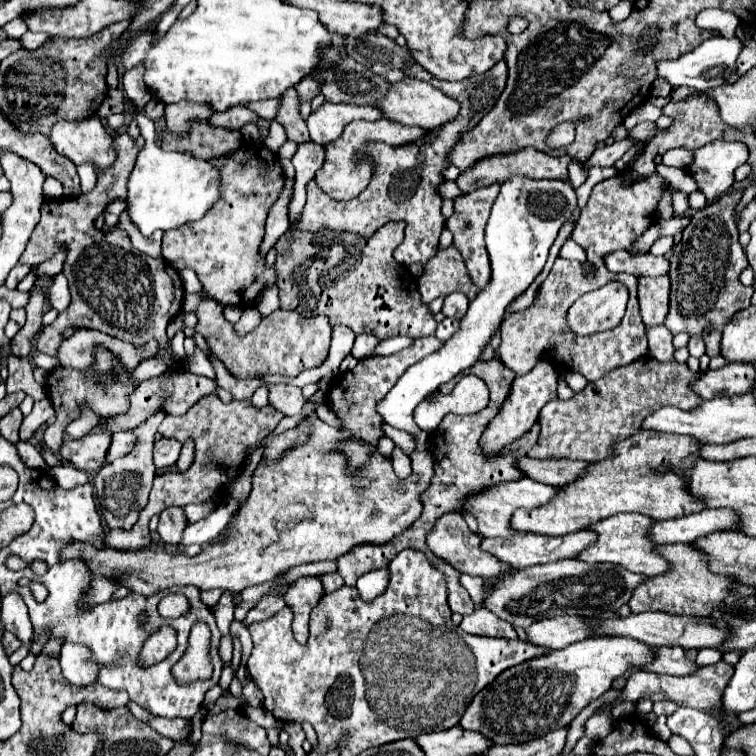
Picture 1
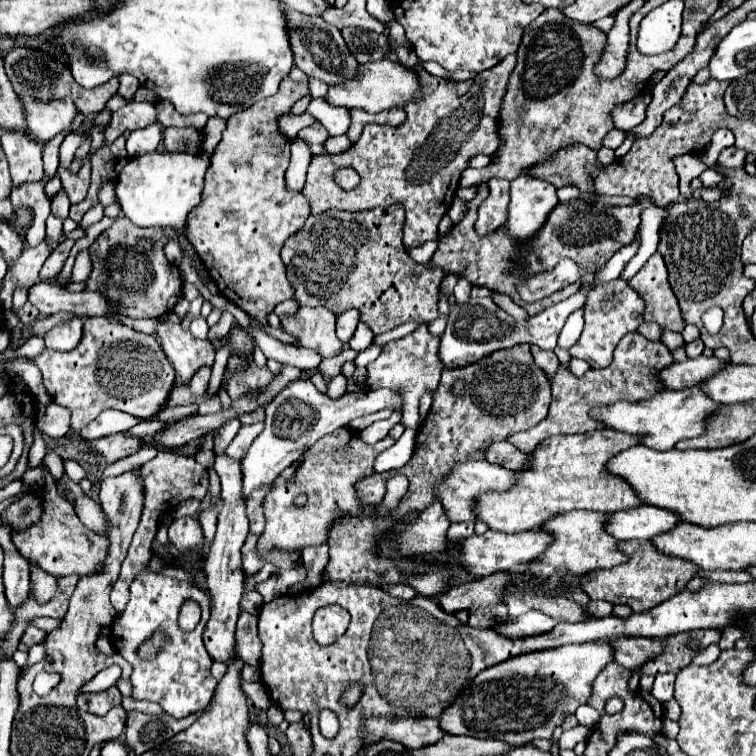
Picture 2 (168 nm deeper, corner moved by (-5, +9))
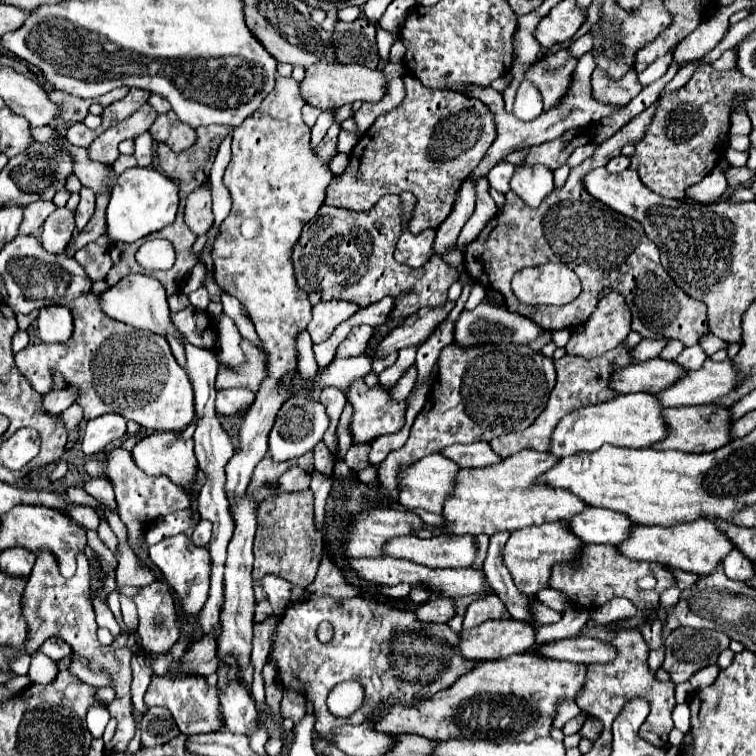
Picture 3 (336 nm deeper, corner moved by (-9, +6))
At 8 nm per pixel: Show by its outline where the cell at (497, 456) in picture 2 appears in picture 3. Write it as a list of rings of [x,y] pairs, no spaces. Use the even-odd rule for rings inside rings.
[[[474,442],[474,444],[452,444],[440,450],[440,454],[452,462],[456,462],[460,468],[476,468],[476,466],[490,466],[492,462],[498,462],[500,456],[492,454],[492,448],[488,442]]]

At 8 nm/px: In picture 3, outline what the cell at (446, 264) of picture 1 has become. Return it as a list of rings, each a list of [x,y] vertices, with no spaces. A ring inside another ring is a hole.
[[[650,106],[612,138],[602,142],[588,160],[570,170],[570,176],[562,188],[554,186],[554,190],[536,210],[524,206],[514,192],[508,192],[504,212],[496,214],[480,232],[480,236],[466,248],[466,272],[480,286],[500,292],[510,312],[534,320],[542,330],[554,332],[586,324],[608,282],[612,292],[618,292],[626,298],[626,304],[632,312],[632,330],[642,338],[680,340],[684,346],[698,344],[700,338],[708,334],[706,304],[702,300],[690,298],[676,286],[670,274],[666,274],[666,270],[660,266],[660,254],[656,246],[648,242],[644,228],[636,220],[608,210],[606,204],[598,202],[586,192],[582,182],[590,170],[606,166],[612,156],[618,156],[624,144],[638,142],[644,136],[654,110],[656,108]],[[546,262],[568,264],[568,268],[574,270],[582,282],[582,294],[566,306],[524,306],[516,300],[510,288],[512,276],[516,270]]]

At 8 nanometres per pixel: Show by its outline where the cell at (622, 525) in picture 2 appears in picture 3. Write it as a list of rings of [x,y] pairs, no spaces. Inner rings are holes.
[[[588,508],[566,520],[568,530],[586,544],[618,544],[628,536],[632,522],[612,510]]]

